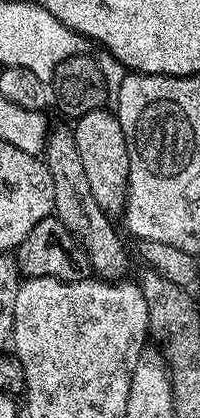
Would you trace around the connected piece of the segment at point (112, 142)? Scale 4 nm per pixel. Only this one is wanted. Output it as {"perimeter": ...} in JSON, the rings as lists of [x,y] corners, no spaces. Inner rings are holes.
{"perimeter":[[[106,107],[86,112],[74,122],[73,133],[75,145],[81,158],[81,166],[85,166],[85,175],[89,177],[89,190],[93,190],[93,198],[97,206],[108,217],[122,217],[127,206],[127,183],[129,182],[129,150],[125,142],[125,134],[121,130],[121,122],[114,111],[107,112]]]}

